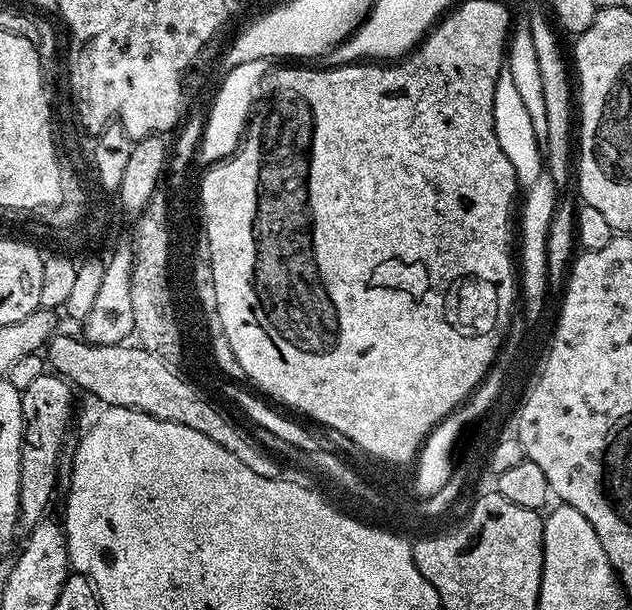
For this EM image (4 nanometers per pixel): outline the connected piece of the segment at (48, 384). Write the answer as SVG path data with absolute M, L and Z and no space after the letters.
M48 373L33 378L21 391L20 405L24 417L24 445L20 451L20 487L18 526L25 531L45 517L52 495L55 495L58 463L73 411L72 386L60 376Z

